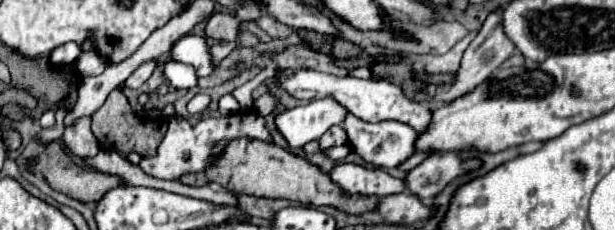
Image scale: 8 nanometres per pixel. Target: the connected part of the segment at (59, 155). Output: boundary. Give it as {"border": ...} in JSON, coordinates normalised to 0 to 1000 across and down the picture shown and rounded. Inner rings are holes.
{"border":[[[83,617],[83,626],[73,635],[73,652],[60,678],[60,704],[57,704],[57,722],[54,722],[54,748],[57,748],[57,757],[67,748],[67,757],[76,774],[76,791],[80,791],[80,809],[83,809],[86,826],[102,835],[102,843],[109,843],[112,861],[122,861],[122,870],[128,870],[128,878],[158,878],[158,870],[164,870],[164,852],[171,852],[171,835],[177,835],[177,826],[184,826],[184,817],[203,800],[203,783],[193,774],[193,765],[164,757],[164,748],[151,748],[151,739],[138,739],[138,730],[125,722],[125,713],[115,696],[115,678],[109,678],[109,661],[99,643],[96,617]]]}

